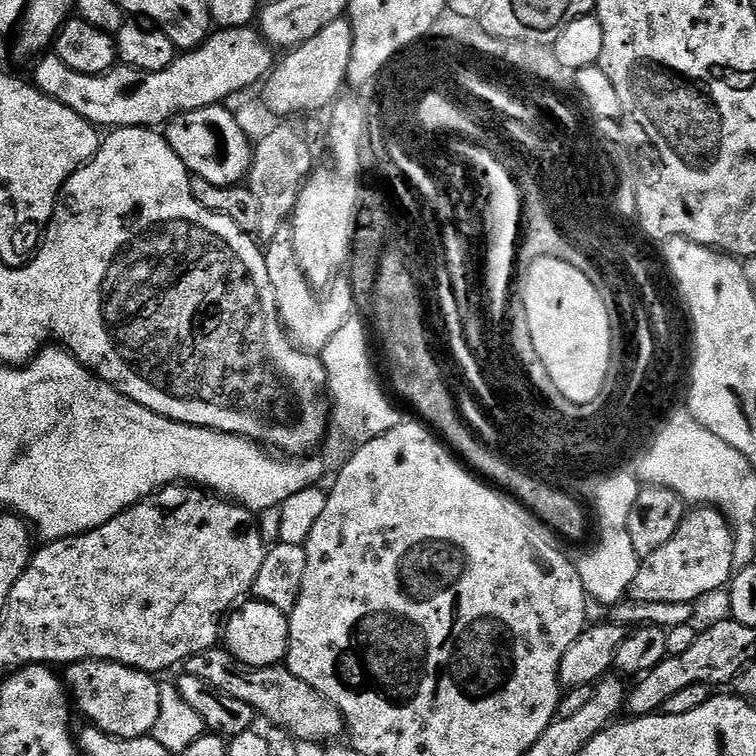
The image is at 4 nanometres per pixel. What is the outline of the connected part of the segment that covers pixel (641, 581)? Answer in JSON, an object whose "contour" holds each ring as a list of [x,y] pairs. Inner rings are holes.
{"contour":[[[712,506],[689,511],[680,524],[678,534],[666,546],[639,561],[640,568],[632,582],[631,599],[640,603],[695,604],[708,591],[724,588],[734,575],[734,538],[723,512]]]}

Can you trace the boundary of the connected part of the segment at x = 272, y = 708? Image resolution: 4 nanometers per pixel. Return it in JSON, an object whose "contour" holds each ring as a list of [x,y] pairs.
{"contour":[[[209,650],[192,657],[190,667],[191,675],[210,682],[218,690],[230,694],[230,698],[238,698],[238,702],[246,702],[256,716],[265,716],[270,722],[282,726],[298,742],[336,742],[340,735],[345,735],[346,725],[340,711],[325,696],[318,694],[318,690],[302,682],[302,678],[295,676],[287,666],[251,668],[239,664],[226,650]]]}

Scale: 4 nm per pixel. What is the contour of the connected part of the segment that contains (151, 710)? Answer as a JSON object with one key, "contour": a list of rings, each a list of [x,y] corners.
{"contour":[[[80,660],[67,665],[66,672],[71,699],[88,719],[85,721],[123,740],[151,733],[159,712],[159,683],[155,675],[116,664],[112,660]]]}

